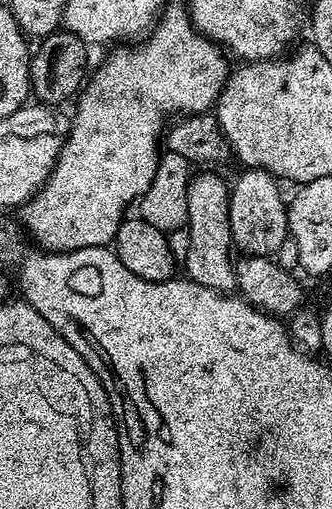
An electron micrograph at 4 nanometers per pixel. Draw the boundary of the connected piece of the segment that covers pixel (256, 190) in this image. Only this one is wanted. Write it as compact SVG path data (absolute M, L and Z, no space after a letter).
M248 167L243 172L245 173L237 179L236 185L234 181L231 186L228 199L232 243L241 254L266 257L275 254L275 249L283 241L289 240L286 197L280 194L279 187L281 188L281 186L278 184L277 178L267 173L265 169Z

